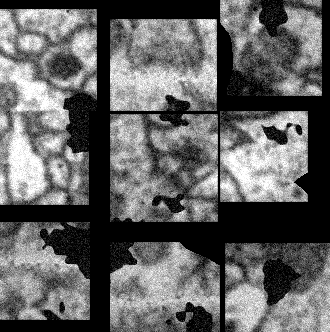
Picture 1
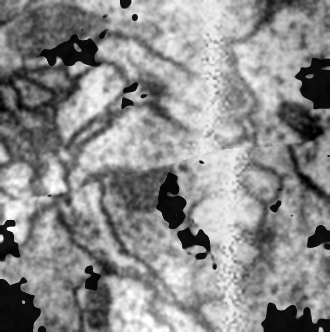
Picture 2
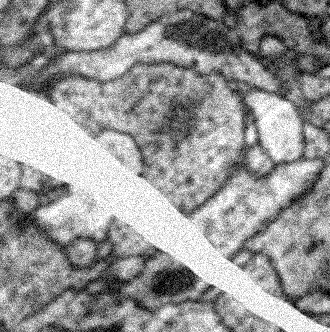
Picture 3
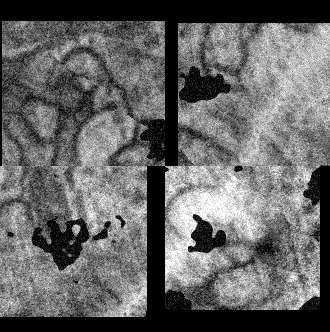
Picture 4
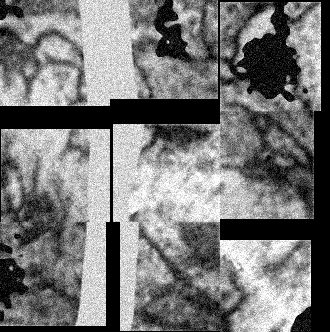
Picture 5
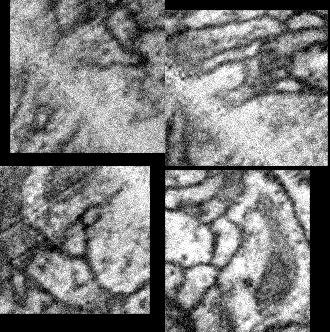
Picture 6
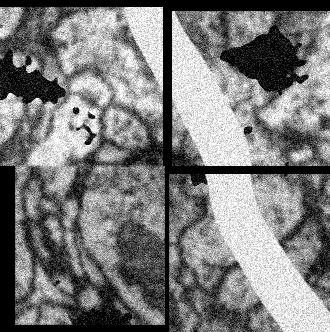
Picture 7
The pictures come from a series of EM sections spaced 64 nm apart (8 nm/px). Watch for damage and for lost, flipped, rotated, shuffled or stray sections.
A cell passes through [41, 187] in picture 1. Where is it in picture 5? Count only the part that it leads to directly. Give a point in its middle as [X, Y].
[50, 98]

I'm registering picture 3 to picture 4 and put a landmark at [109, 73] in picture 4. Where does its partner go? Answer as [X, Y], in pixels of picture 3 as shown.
[292, 162]

